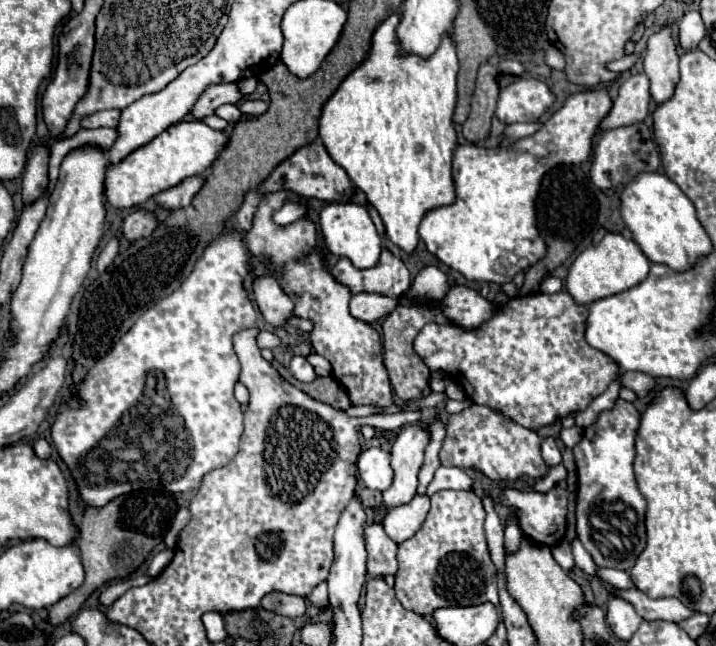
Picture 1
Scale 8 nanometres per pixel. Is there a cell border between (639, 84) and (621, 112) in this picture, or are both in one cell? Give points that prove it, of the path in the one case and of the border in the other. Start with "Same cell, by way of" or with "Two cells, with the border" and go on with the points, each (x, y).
Same cell, by way of (632, 103)

